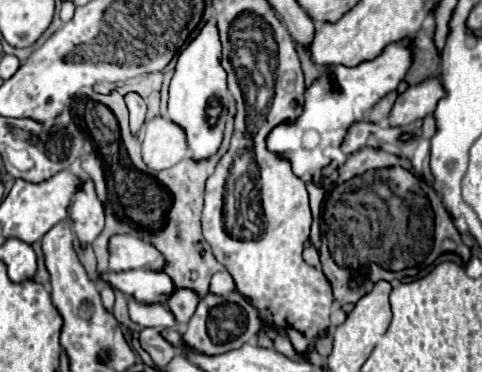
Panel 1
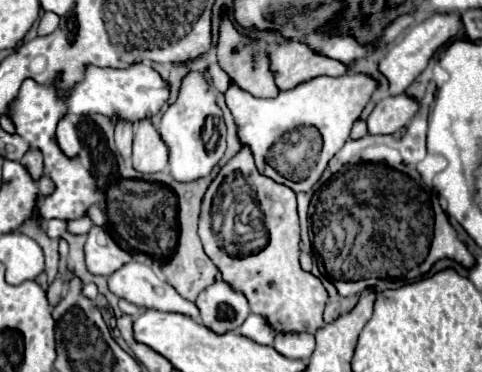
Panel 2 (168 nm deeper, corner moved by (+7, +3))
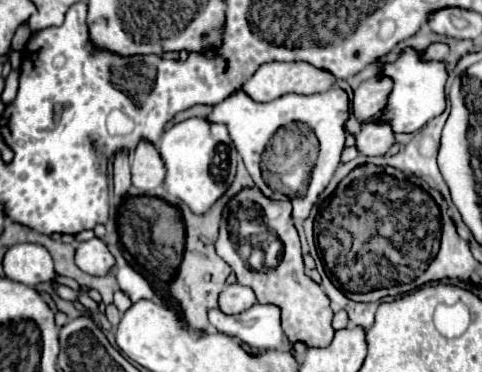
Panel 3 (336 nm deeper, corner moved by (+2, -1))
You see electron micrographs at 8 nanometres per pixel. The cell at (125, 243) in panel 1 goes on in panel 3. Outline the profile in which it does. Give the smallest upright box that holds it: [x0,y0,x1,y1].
[75,237,115,275]

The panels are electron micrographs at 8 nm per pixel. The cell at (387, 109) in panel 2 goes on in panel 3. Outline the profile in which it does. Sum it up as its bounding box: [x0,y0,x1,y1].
[355,123,395,155]

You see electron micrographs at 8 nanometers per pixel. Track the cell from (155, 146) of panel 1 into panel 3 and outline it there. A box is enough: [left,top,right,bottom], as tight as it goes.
[131,141,165,195]

